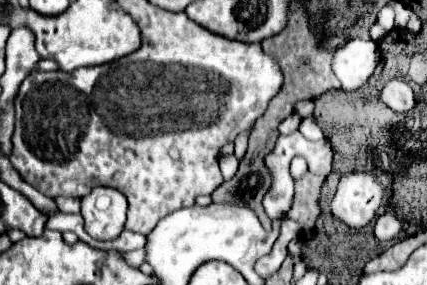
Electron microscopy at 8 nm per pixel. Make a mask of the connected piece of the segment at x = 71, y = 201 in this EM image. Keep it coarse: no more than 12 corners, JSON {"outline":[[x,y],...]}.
{"outline":[[53,198],[59,212],[77,214],[79,200],[65,198]]}

